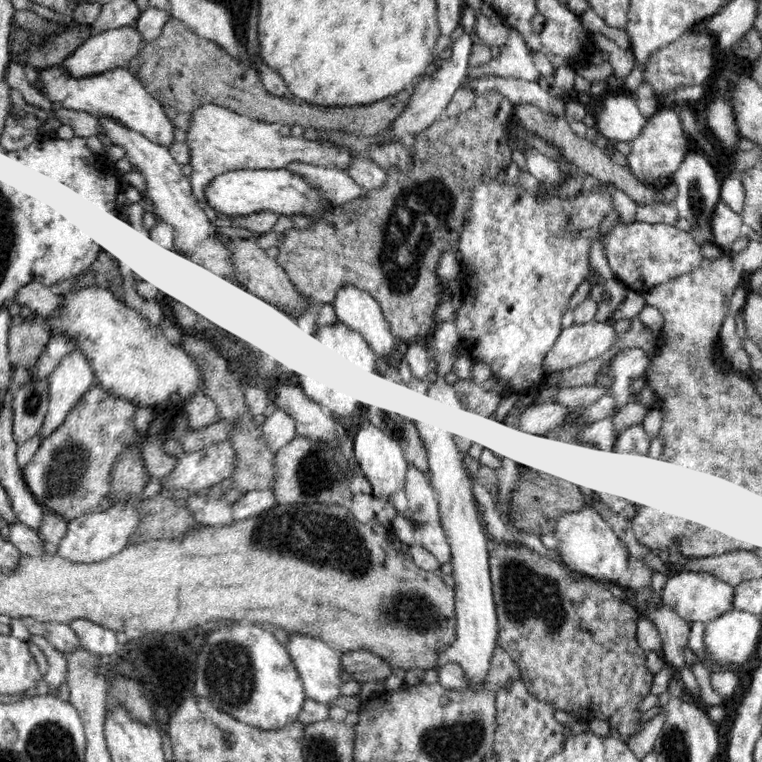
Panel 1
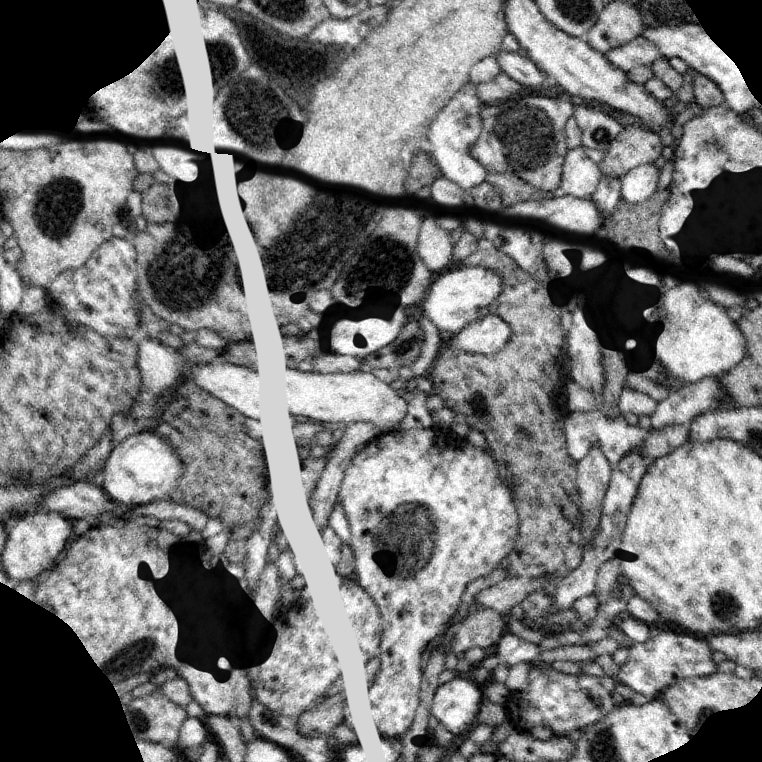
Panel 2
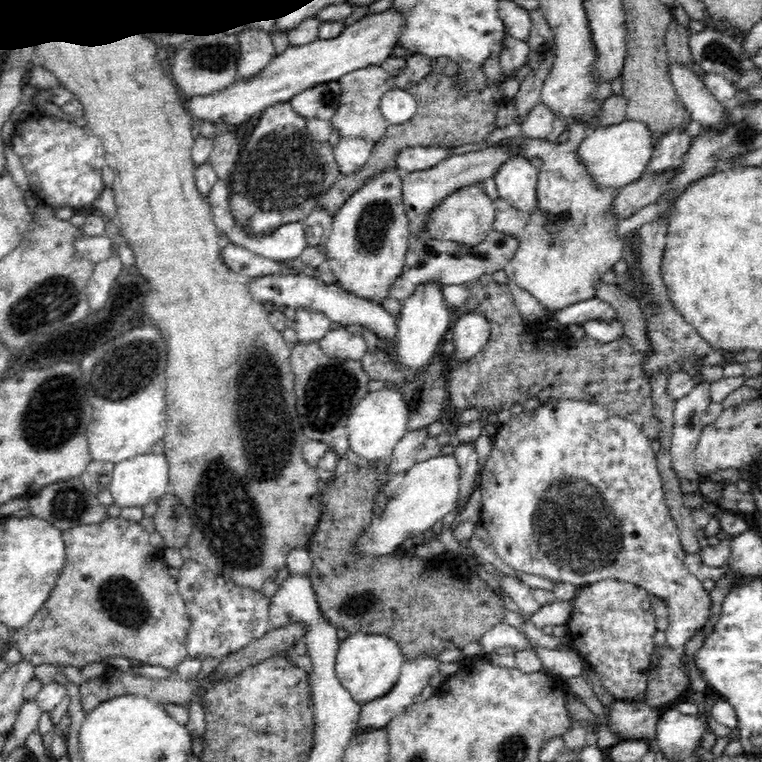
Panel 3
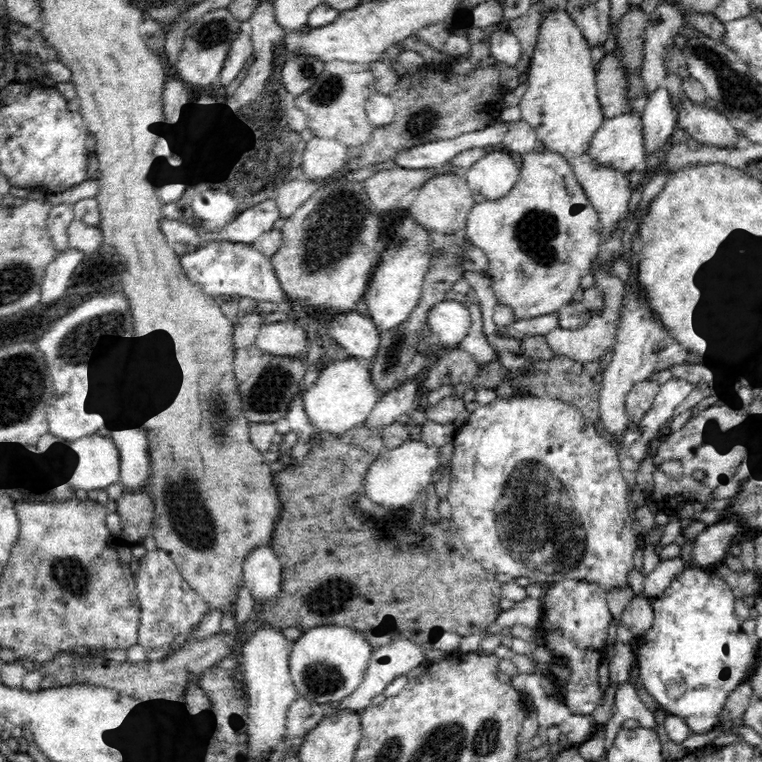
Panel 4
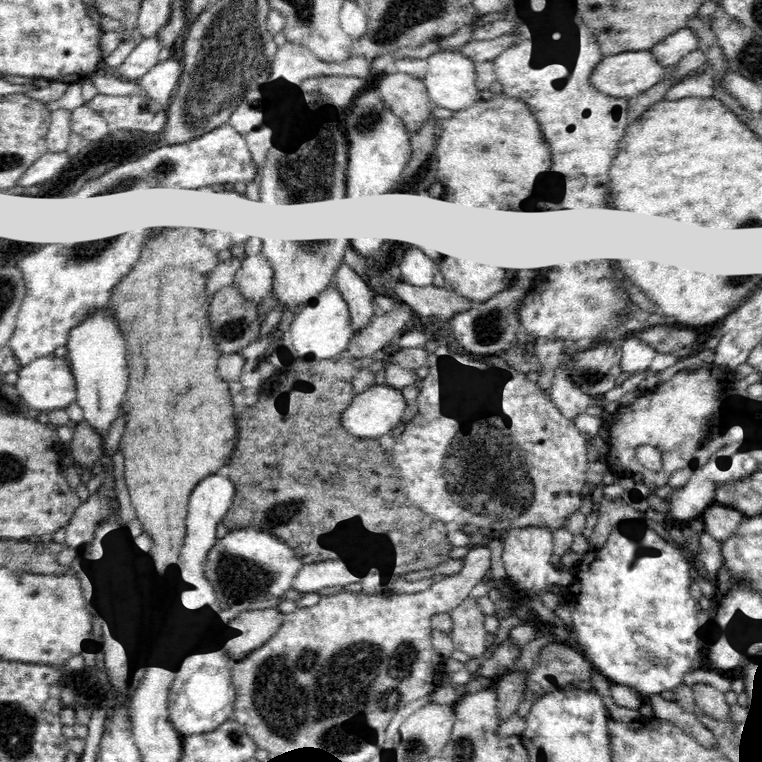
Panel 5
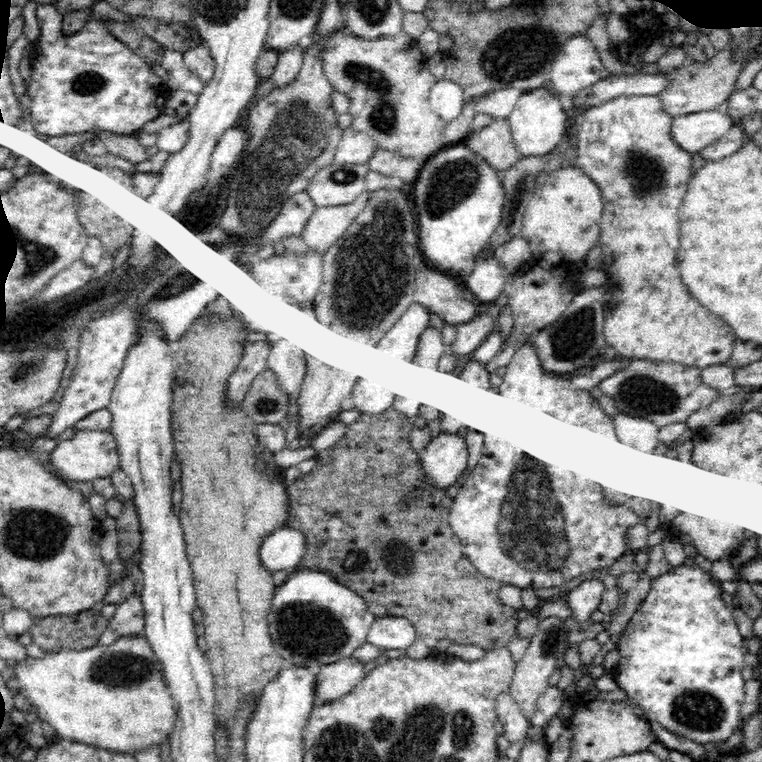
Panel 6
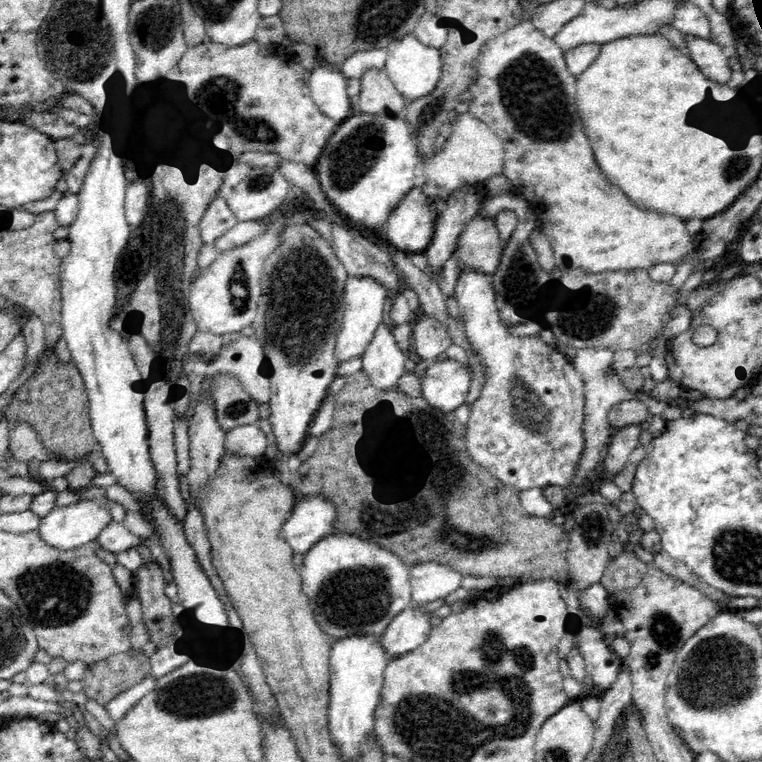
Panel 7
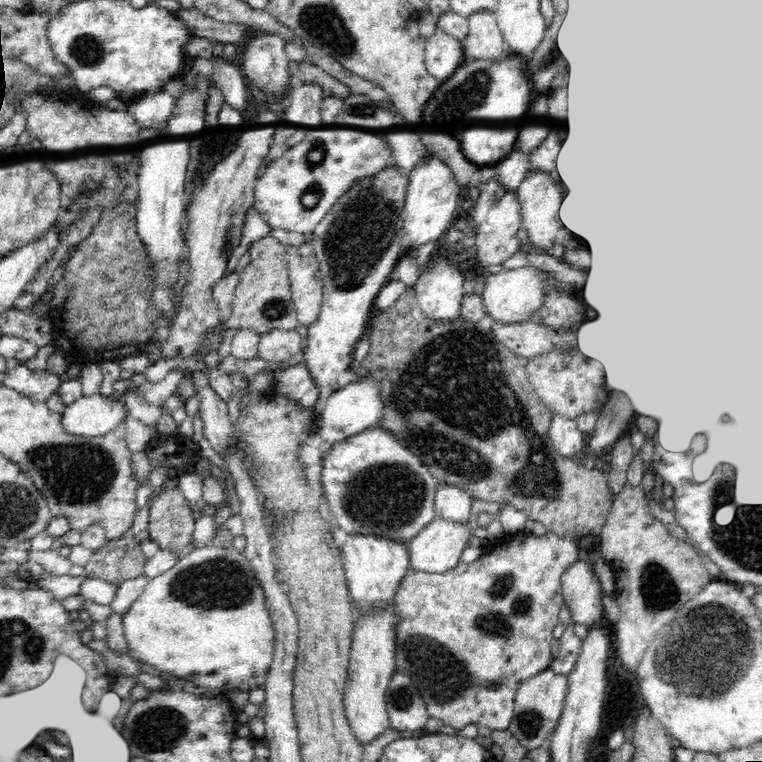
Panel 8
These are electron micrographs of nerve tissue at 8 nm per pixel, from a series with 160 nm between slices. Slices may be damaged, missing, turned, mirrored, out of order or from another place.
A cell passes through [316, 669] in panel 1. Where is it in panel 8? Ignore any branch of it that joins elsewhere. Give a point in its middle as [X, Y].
[93, 416]

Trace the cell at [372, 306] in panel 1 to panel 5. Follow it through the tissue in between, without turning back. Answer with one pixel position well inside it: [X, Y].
[418, 269]

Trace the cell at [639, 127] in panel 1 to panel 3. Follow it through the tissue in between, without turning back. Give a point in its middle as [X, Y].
[751, 556]

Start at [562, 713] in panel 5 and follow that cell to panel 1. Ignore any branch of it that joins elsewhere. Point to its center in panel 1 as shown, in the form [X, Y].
[726, 226]

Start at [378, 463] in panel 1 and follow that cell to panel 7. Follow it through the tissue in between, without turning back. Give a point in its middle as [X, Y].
[364, 298]

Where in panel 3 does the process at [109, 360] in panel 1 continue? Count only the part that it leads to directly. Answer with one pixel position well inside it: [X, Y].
[367, 252]

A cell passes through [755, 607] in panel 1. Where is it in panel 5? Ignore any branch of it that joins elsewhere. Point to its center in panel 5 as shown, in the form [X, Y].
[230, 746]

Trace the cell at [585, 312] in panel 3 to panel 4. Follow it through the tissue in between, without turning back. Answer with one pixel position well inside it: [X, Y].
[520, 330]

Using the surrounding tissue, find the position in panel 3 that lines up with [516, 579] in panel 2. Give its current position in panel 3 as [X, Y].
[668, 454]

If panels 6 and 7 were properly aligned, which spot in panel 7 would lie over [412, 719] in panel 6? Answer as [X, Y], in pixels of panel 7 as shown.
[477, 666]

